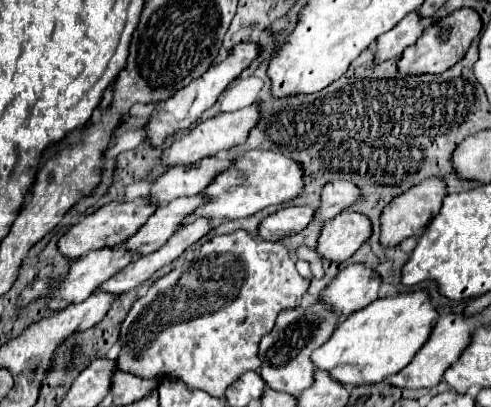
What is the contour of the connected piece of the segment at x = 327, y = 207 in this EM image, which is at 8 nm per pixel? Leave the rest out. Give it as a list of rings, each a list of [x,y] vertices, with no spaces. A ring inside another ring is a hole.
[[[348,180],[328,182],[322,190],[322,206],[316,210],[316,218],[332,220],[336,214],[356,204],[358,198],[362,198],[362,190],[356,184]]]

